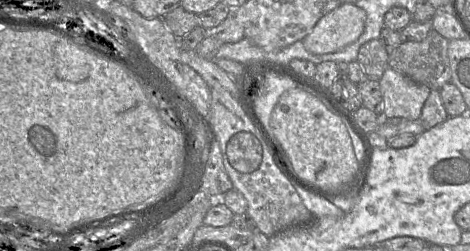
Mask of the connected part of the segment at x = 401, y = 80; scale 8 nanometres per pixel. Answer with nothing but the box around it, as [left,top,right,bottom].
[379,67,431,119]

